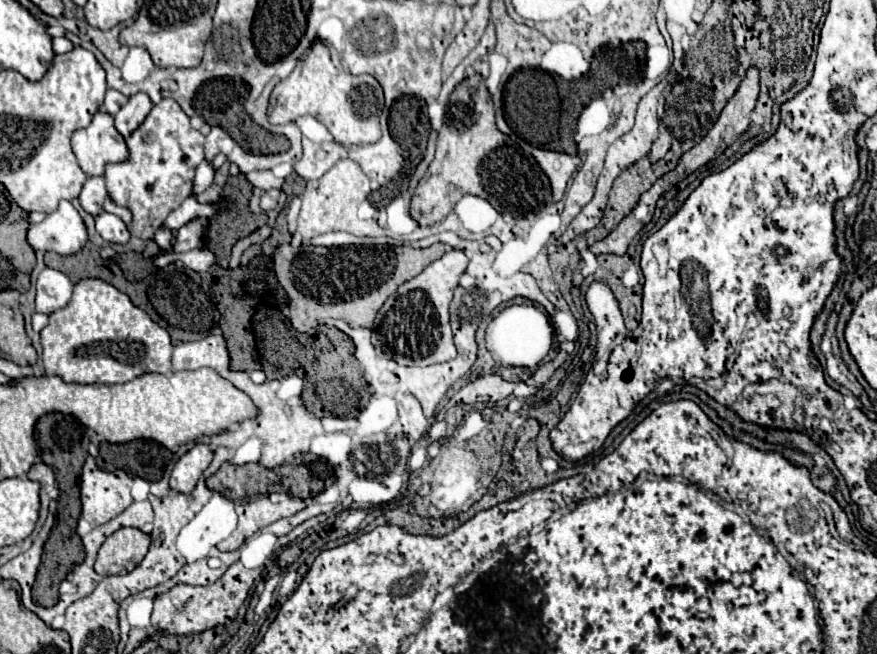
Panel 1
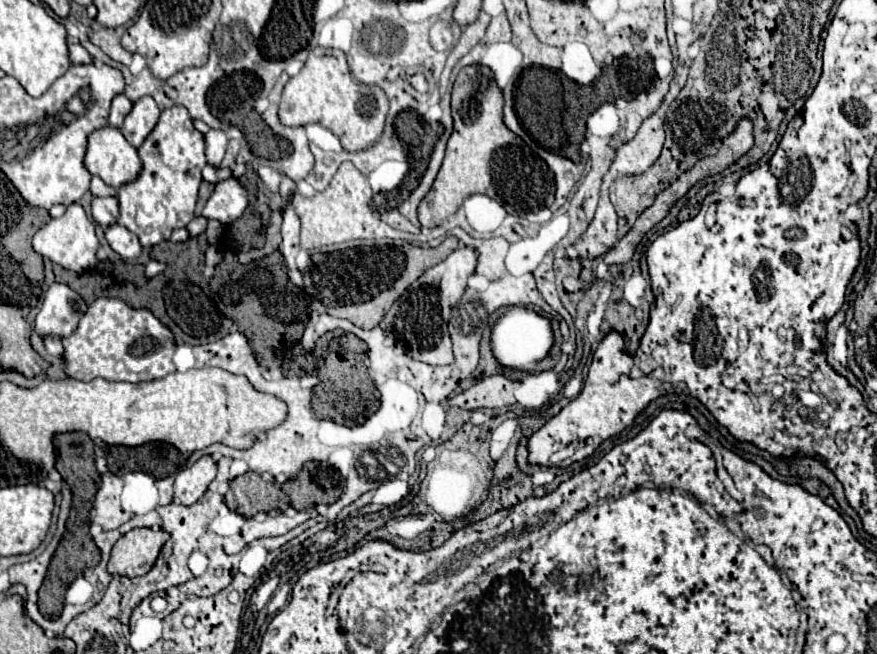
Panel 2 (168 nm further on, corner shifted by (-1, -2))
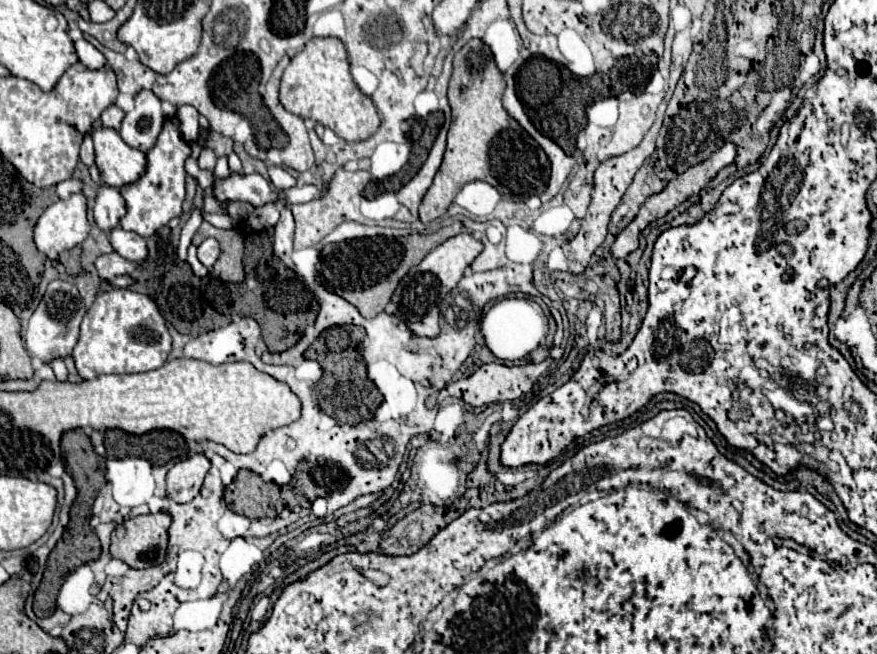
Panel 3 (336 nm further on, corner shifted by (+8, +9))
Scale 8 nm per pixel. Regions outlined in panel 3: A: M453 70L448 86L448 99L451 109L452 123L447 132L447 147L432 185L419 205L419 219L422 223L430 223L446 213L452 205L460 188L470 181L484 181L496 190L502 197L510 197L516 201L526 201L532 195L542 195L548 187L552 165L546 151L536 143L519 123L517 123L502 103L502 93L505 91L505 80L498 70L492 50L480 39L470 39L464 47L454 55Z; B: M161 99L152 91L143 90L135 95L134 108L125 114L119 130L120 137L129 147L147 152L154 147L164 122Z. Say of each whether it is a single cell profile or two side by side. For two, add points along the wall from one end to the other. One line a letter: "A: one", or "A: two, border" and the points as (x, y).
A: one
B: one

